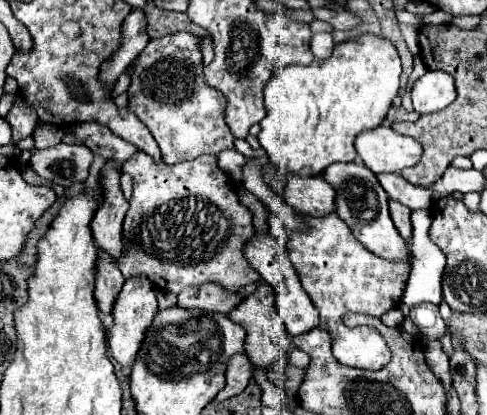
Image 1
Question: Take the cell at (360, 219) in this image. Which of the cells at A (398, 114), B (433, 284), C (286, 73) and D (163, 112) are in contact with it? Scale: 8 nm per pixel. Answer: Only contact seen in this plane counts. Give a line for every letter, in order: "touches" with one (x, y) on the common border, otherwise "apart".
A: apart
B: touches (410, 250)
C: touches (336, 162)
D: apart

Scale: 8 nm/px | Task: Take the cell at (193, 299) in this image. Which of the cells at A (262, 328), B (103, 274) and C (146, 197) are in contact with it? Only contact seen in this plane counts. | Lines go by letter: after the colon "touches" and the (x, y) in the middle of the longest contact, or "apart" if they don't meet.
A: touches (235, 307)
B: apart
C: touches (212, 283)

